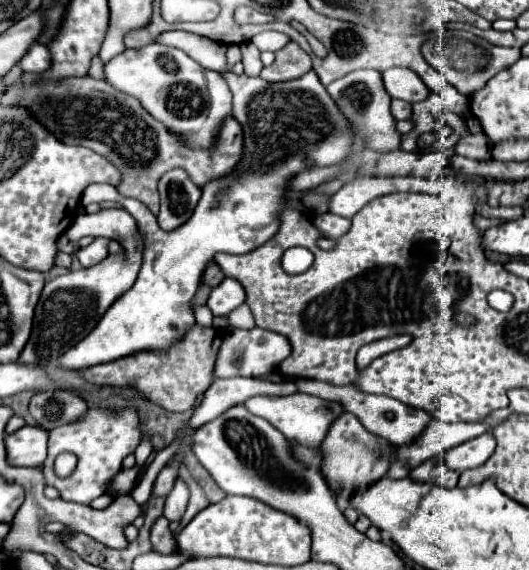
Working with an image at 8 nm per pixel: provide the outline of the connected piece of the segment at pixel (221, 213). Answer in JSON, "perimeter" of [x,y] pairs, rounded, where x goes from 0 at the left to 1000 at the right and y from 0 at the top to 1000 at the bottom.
{"perimeter":[[[437,123],[418,126],[418,133],[425,137],[425,144],[433,147],[433,158],[440,161],[440,200],[459,221],[459,239],[463,239],[459,284],[440,305],[422,309],[406,319],[395,319],[384,330],[384,344],[376,351],[376,361],[369,365],[369,375],[361,379],[361,386],[353,386],[346,396],[338,396],[338,404],[327,404],[327,407],[304,404],[297,393],[297,382],[278,368],[278,361],[270,361],[263,351],[233,347],[210,323],[172,323],[161,330],[157,347],[153,347],[157,361],[164,361],[172,354],[217,351],[259,382],[263,407],[274,407],[270,467],[267,467],[259,495],[251,498],[244,516],[233,516],[233,523],[225,523],[225,530],[217,530],[217,537],[210,537],[210,544],[202,544],[202,551],[187,561],[187,572],[180,572],[180,579],[164,593],[157,593],[157,600],[149,600],[149,607],[138,607],[134,614],[127,614],[127,621],[119,621],[108,632],[112,646],[157,649],[157,646],[172,646],[172,642],[198,639],[198,635],[217,635],[225,628],[236,628],[236,625],[248,625],[259,618],[319,618],[319,611],[327,611],[335,600],[342,600],[346,589],[369,572],[369,558],[365,558],[365,544],[361,544],[357,530],[369,519],[372,495],[376,495],[380,481],[388,477],[391,460],[410,442],[463,446],[463,442],[474,442],[478,435],[493,432],[497,425],[505,425],[527,400],[524,375],[535,365],[554,361],[554,365],[577,368],[573,358],[550,358],[539,351],[543,316],[554,312],[558,302],[569,302],[584,284],[592,284],[599,291],[641,288],[660,274],[664,263],[671,263],[667,260],[667,232],[660,225],[660,214],[648,211],[641,189],[633,186],[633,179],[618,165],[614,151],[603,144],[603,133],[595,130],[595,123],[584,123],[580,130],[573,130],[561,140],[527,144],[527,147],[501,144],[497,137],[474,137],[467,130],[452,133]]]}

